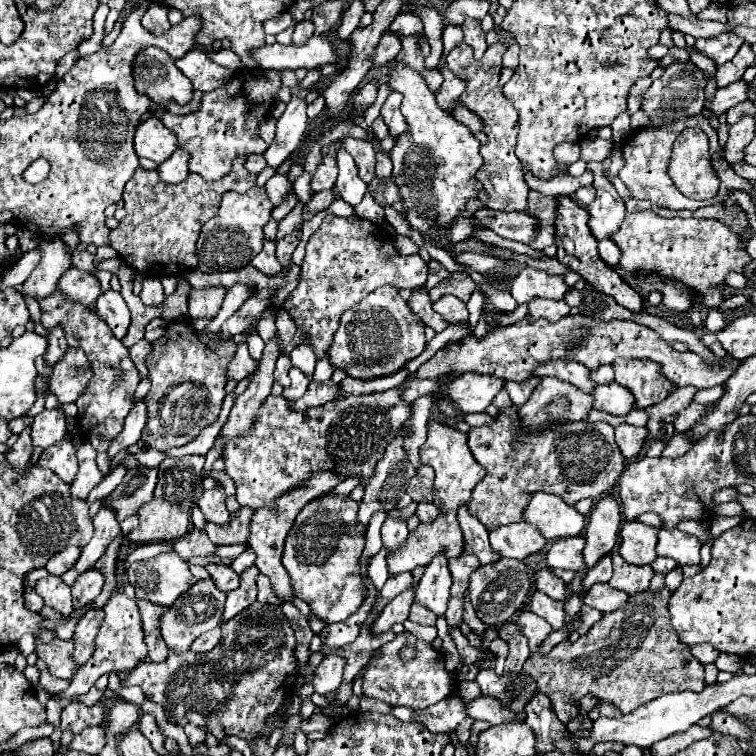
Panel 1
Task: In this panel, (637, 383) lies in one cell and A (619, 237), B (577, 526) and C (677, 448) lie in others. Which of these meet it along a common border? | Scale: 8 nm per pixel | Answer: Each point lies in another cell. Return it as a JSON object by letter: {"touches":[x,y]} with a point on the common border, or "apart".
{"A":"apart","B":"apart","C":"apart"}

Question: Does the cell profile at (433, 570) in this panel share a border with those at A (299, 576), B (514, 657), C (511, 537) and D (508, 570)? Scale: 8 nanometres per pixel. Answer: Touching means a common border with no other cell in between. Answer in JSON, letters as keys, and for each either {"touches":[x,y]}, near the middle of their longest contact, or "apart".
{"A":"apart","B":"apart","C":"apart","D":"apart"}

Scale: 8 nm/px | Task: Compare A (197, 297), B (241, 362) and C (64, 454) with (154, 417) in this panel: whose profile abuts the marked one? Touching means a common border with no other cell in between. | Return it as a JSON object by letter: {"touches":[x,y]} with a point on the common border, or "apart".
{"A":{"touches":[199,318]},"B":{"touches":[228,363]},"C":"apart"}

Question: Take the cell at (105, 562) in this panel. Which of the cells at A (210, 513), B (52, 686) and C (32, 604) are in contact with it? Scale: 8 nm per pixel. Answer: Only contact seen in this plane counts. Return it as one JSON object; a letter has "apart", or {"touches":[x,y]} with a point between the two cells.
{"A":"apart","B":"apart","C":"apart"}

